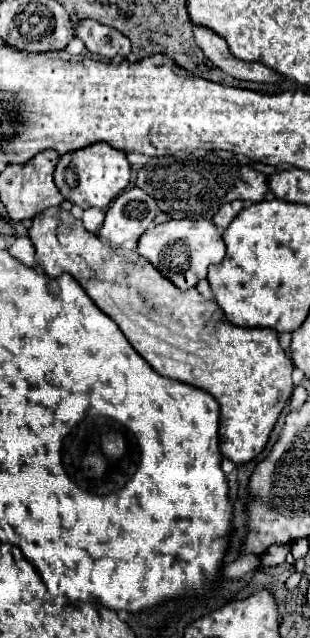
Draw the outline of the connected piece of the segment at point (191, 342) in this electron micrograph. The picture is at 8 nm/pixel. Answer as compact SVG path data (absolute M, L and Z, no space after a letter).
M50 207L38 213L32 219L32 227L28 229L28 235L36 249L36 267L44 271L48 277L60 277L62 273L70 273L80 283L80 287L88 293L88 297L96 303L96 307L120 327L120 331L130 341L130 345L150 363L150 367L158 375L204 389L218 401L220 405L219 447L222 455L226 455L230 461L240 465L240 463L252 461L254 457L262 453L264 445L268 443L270 431L274 429L294 389L292 377L290 377L294 363L288 357L288 353L280 347L278 331L232 327L224 319L224 313L220 311L220 307L214 301L210 303L204 301L198 289L180 291L150 261L140 257L136 251L112 247L104 243L96 233L86 231L80 219L74 219L70 211L62 211L60 207Z

